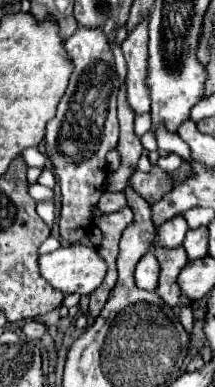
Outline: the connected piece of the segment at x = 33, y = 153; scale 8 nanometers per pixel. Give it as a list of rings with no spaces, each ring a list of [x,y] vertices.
[[[26,148],[20,156],[26,162],[26,166],[36,166],[36,168],[44,168],[46,166],[46,156],[38,148]]]

